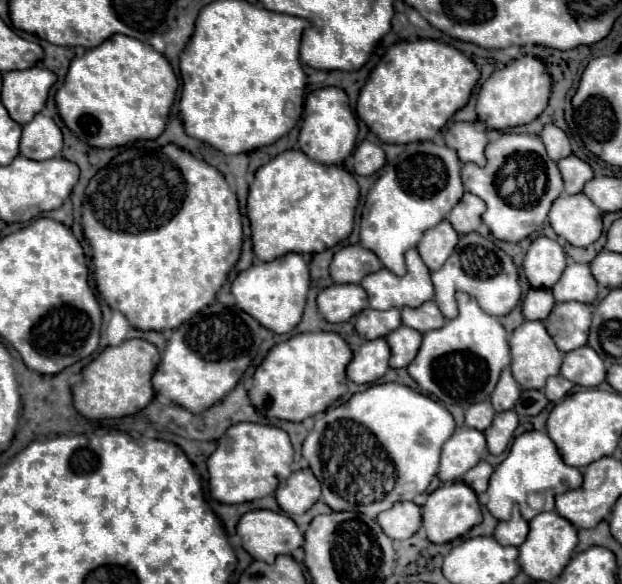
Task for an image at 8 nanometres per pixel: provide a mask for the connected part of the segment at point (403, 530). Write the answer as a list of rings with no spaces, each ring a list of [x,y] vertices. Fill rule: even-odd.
[[[398,501],[378,515],[378,525],[390,539],[410,539],[422,523],[420,507],[412,501]]]

